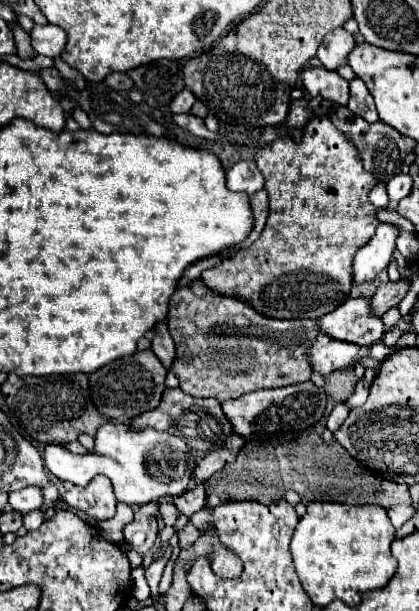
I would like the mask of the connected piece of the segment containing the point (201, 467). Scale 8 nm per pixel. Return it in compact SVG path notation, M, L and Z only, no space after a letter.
M231 435L229 441L221 445L221 449L215 449L215 451L207 453L207 455L199 461L199 465L195 467L195 473L193 473L195 483L207 481L213 473L217 473L217 471L221 471L225 465L233 463L235 457L237 457L237 451L243 447L243 443L245 443L245 441L243 441L241 437Z

